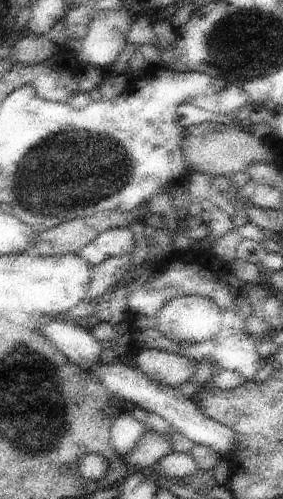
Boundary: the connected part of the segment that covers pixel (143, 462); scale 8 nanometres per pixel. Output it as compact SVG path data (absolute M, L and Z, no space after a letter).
M147 428L134 452L122 460L128 464L131 471L139 471L142 468L153 467L172 451L174 451L173 444L164 435L159 435L154 429Z

